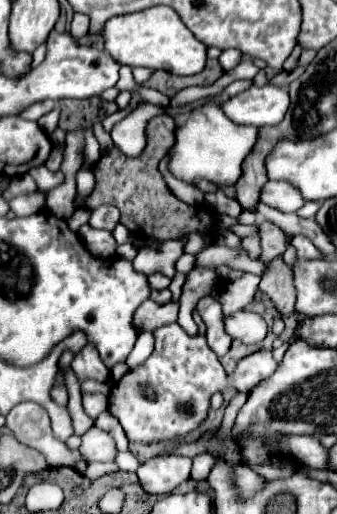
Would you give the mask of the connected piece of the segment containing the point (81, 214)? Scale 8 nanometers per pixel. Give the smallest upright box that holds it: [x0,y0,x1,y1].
[68,208,90,230]

